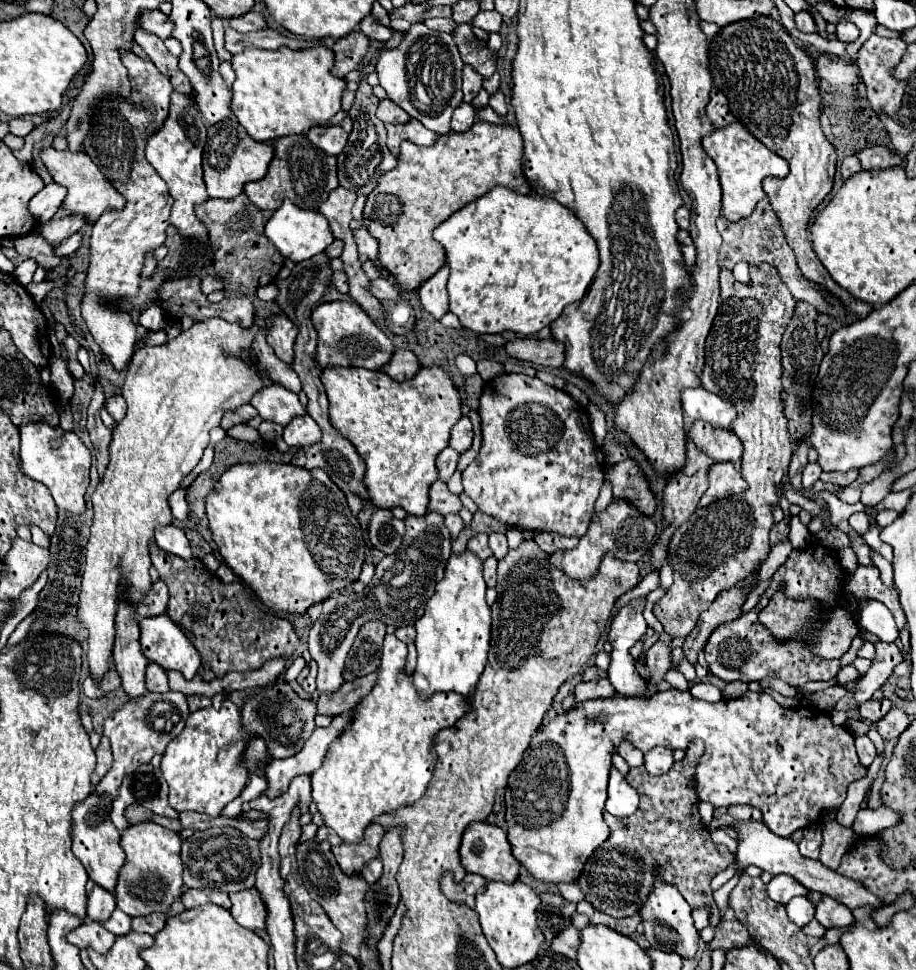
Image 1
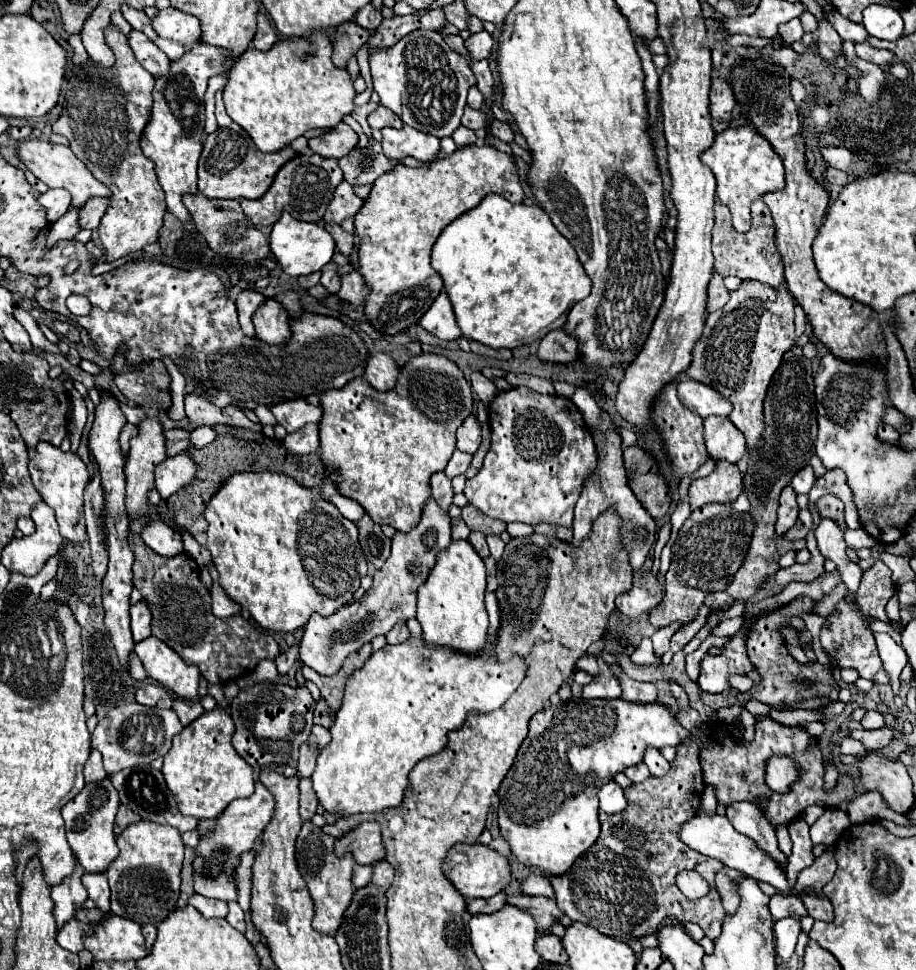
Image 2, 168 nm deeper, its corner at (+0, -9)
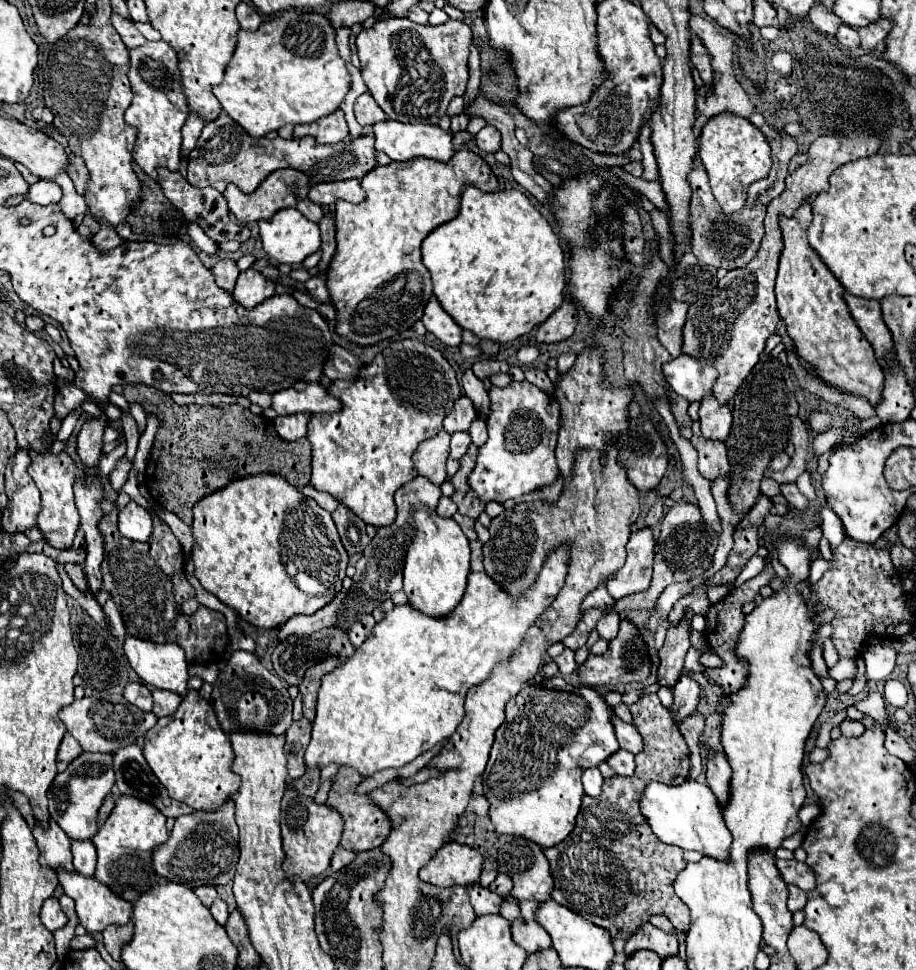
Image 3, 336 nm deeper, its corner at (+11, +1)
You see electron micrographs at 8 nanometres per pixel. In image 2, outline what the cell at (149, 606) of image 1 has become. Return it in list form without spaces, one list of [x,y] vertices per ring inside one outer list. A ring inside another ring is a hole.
[[[139,601],[131,605],[131,631],[133,631],[133,641],[139,643],[141,639],[151,635],[151,613],[145,601]]]

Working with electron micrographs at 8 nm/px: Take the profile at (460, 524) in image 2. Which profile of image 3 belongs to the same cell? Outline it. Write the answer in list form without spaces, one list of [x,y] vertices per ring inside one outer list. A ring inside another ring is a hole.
[[[440,497],[440,503],[438,503],[436,513],[438,513],[440,517],[452,517],[452,515],[456,513],[456,505],[454,505],[454,501],[448,499],[448,497]]]

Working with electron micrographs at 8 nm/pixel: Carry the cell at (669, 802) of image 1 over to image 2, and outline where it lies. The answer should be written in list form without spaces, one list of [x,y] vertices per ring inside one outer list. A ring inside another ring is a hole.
[[[685,739],[685,743],[677,745],[677,757],[671,763],[671,769],[663,777],[649,777],[643,783],[633,783],[631,787],[625,789],[625,799],[627,807],[621,813],[599,813],[601,821],[601,833],[593,847],[581,855],[565,875],[553,875],[549,877],[557,905],[559,909],[571,919],[579,921],[585,925],[595,927],[599,933],[619,939],[619,941],[629,941],[629,939],[639,939],[651,933],[657,933],[665,923],[697,923],[703,931],[705,937],[717,939],[721,933],[721,923],[725,917],[725,909],[721,905],[721,897],[715,889],[715,871],[721,869],[723,865],[717,859],[699,855],[697,851],[689,849],[685,843],[679,841],[677,829],[681,823],[693,817],[697,813],[701,795],[703,795],[705,783],[703,783],[703,771],[699,765],[699,745],[693,739]],[[683,869],[697,871],[707,883],[709,883],[709,893],[701,899],[687,899],[675,885],[675,875]]]

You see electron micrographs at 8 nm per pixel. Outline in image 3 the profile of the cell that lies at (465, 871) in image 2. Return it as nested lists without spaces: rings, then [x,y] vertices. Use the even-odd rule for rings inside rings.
[[[448,841],[430,859],[430,863],[420,871],[422,881],[436,887],[472,885],[480,879],[484,869],[484,857],[466,843]]]

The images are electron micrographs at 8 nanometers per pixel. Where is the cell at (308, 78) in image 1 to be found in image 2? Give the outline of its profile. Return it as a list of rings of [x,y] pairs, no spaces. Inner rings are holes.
[[[313,33],[301,39],[281,39],[269,51],[247,49],[229,71],[229,81],[223,91],[227,115],[241,125],[253,139],[259,151],[275,153],[287,147],[293,139],[309,129],[333,129],[345,115],[353,111],[355,89],[347,69],[339,69],[331,61],[333,43],[325,33]]]

